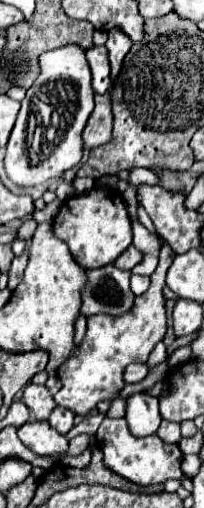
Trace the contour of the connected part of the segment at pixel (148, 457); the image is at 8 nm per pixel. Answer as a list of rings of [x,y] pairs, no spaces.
[[[104,418],[96,432],[96,442],[98,448],[104,454],[104,464],[116,472],[118,476],[140,484],[140,486],[150,486],[150,484],[164,484],[166,480],[182,478],[180,462],[182,462],[182,452],[176,444],[164,444],[156,434],[146,436],[146,438],[134,438],[126,426],[124,418]]]

